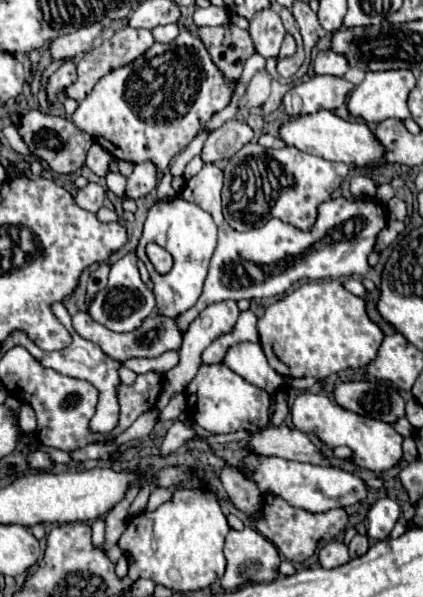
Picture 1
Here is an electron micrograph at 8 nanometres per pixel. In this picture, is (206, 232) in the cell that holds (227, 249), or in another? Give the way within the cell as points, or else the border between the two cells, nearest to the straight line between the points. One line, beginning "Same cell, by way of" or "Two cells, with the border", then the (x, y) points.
Two cells, with the border (205, 282), (209, 263), (217, 246), (217, 226), (208, 212), (202, 210), (200, 206), (184, 200)

